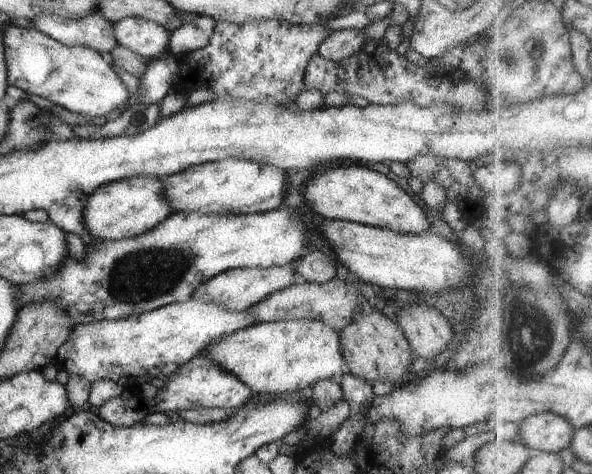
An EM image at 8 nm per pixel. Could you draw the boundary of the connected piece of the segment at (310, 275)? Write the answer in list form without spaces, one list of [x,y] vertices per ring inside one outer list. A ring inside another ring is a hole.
[[[307,252],[301,260],[295,261],[298,278],[307,282],[324,283],[337,276],[338,261],[323,252]]]

